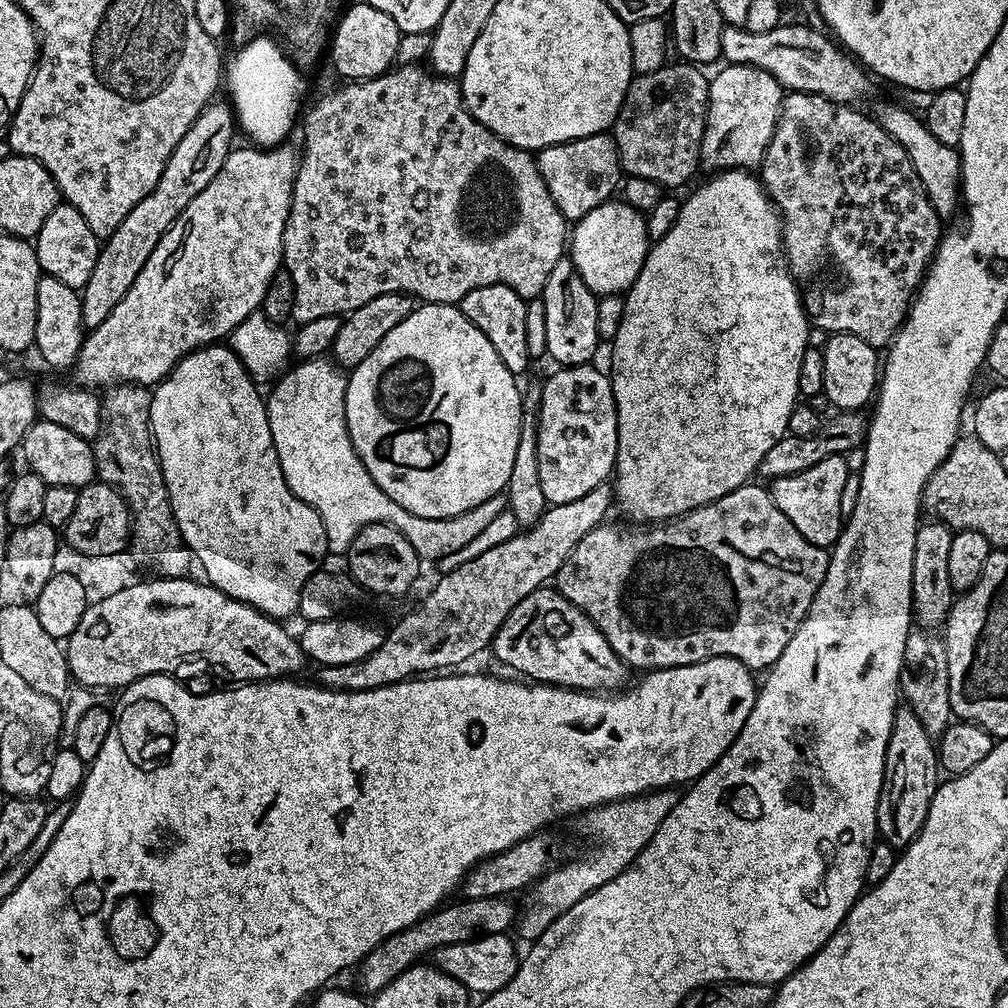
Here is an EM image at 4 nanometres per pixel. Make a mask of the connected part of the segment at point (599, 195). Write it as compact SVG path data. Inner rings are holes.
M609 133L587 135L568 143L539 149L537 164L543 180L564 217L575 222L615 195L622 180L616 140Z

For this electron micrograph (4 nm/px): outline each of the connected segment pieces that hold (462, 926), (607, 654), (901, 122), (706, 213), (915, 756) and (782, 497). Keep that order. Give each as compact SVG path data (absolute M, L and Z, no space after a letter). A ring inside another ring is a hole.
M495 896L494 898L478 898L477 900L461 899L461 904L449 903L441 906L435 912L428 913L419 924L411 928L403 928L394 933L388 940L383 940L370 955L365 956L358 965L360 971L360 984L375 994L385 988L394 978L398 978L417 963L419 956L435 953L438 948L445 948L463 940L477 940L483 936L498 936L513 927L518 916L518 908L511 904L511 899Z
M545 586L526 594L492 639L493 652L508 668L532 682L575 688L578 692L607 694L629 683L629 665L606 642L602 630L578 606L574 606L555 587Z
M880 104L874 111L876 123L882 125L892 137L900 143L902 150L910 158L934 210L941 218L948 218L948 215L962 204L962 185L960 183L960 153L955 148L946 146L946 142L938 142L934 134L923 122L923 119L911 107Z
M733 170L731 172L722 172L712 174L707 177L701 188L696 188L685 199L680 206L678 214L678 222L674 222L674 226L670 230L670 234L666 234L666 238L655 241L649 247L648 257L644 259L642 270L638 274L638 278L632 283L632 287L628 289L624 296L624 313L622 314L622 326L618 326L618 334L616 339L611 341L612 348L612 368L610 367L610 379L612 381L612 389L614 390L614 402L616 403L616 466L614 476L614 500L632 522L667 522L675 520L677 516L683 516L685 512L692 512L695 508L701 508L703 504L714 502L718 498L722 498L726 494L733 492L738 486L749 483L757 475L762 458L766 458L766 450L770 450L770 446L774 446L776 440L780 440L788 432L788 419L790 414L796 408L800 391L798 390L798 370L802 364L804 352L808 349L808 330L810 321L808 314L804 310L804 301L800 298L800 290L796 286L795 280L792 278L792 272L788 268L788 260L784 257L784 240L782 239L782 230L780 229L780 213L776 211L776 205L772 203L772 199L768 197L764 190L763 184L751 171Z
M897 707L890 730L890 742L886 746L884 781L876 811L876 830L883 843L897 850L903 850L911 844L926 822L930 802L942 780L941 772L933 736L922 726L922 722L918 722L918 714L914 714L912 708Z
M831 456L822 458L822 462L818 462L818 466L810 466L810 470L802 470L798 474L771 481L770 491L778 510L782 510L782 514L790 518L798 534L802 534L819 548L831 549L840 537L842 490L846 486L848 474L845 457Z

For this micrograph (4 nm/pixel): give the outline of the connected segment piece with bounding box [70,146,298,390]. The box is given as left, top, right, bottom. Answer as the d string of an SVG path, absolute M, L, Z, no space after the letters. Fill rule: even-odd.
M287 146L247 147L233 147L232 151L228 153L226 162L222 162L222 170L218 170L218 174L214 174L210 186L206 186L206 190L202 190L202 194L198 194L198 198L194 198L194 202L190 202L190 206L186 206L186 210L182 210L182 214L178 214L178 218L170 226L170 230L162 238L162 242L158 242L154 254L150 254L146 266L142 266L142 274L138 274L138 278L134 278L134 286L130 286L130 290L126 290L126 298L122 298L122 302L118 302L118 306L114 306L110 318L106 318L106 322L102 322L102 326L91 329L85 335L84 345L81 346L80 353L76 356L76 362L70 369L70 375L76 379L73 381L79 387L96 390L99 389L99 384L104 384L103 386L113 384L155 386L172 372L172 368L182 357L187 356L189 352L195 349L206 348L210 344L230 337L234 329L251 312L257 311L263 305L266 286L270 286L270 278L274 278L274 274L281 271L282 268L284 231L292 205L292 191L294 190L298 167L298 152L297 149L295 152L292 148L286 148Z

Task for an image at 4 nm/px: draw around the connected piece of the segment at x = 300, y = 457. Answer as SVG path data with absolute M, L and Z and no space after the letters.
M304 358L296 363L300 364L293 363L271 385L272 393L267 393L266 396L272 445L292 493L302 502L309 504L318 514L318 518L322 518L322 526L326 528L328 551L333 557L335 555L343 557L356 535L368 524L389 524L403 534L406 542L410 542L410 546L414 546L421 561L439 562L442 558L446 558L446 554L454 554L457 550L462 550L462 546L467 546L474 538L478 538L478 534L482 534L482 530L494 518L498 518L500 512L505 511L506 500L503 495L492 496L477 508L471 508L461 516L450 518L418 518L418 514L410 514L410 510L402 510L402 506L391 500L380 489L378 482L370 478L366 466L354 450L344 417L345 369L331 358Z

